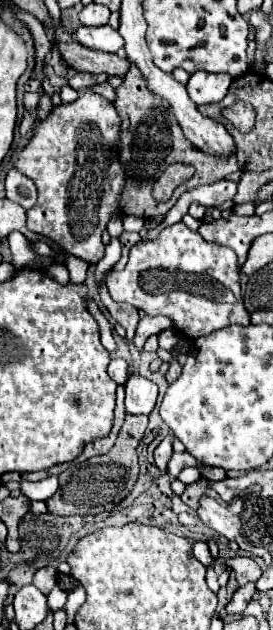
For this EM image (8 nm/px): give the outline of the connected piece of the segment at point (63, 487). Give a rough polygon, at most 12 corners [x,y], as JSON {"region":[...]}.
{"region":[[127,414],[115,446],[59,474],[49,512],[109,512],[139,474],[147,416]]}

